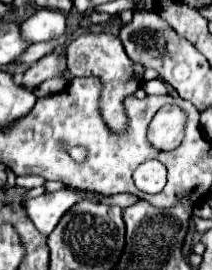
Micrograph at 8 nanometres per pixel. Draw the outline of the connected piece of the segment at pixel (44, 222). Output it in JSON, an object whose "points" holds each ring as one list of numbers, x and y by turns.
{"points":[[66,188,66,190,52,192,52,194,46,192,38,198,28,198,22,202,22,208,26,216,32,220,32,224,36,226,36,230,48,236,58,224,58,220,64,216,64,212,70,210,80,200,82,200,80,194]]}

